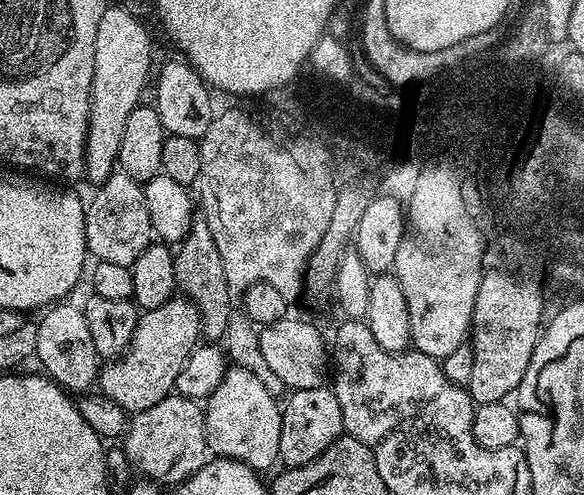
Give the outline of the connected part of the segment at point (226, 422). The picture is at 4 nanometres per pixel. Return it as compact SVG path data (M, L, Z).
M231 366L204 403L204 424L209 452L216 457L242 461L262 473L280 458L281 404L262 381L245 368Z

